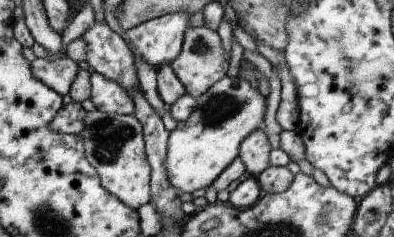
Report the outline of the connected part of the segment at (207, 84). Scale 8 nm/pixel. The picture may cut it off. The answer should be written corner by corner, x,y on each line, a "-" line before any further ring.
189,26
184,33
181,53
170,63
186,93
197,99
207,93
218,81
227,76
229,58
221,44
219,34
208,27

